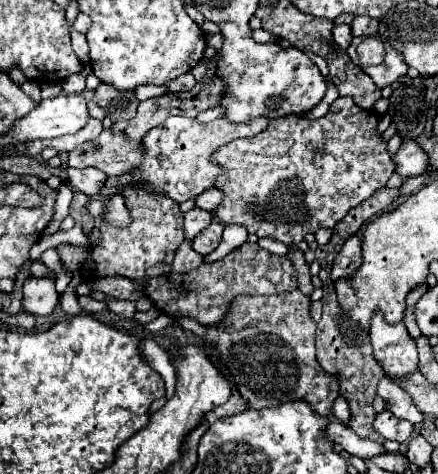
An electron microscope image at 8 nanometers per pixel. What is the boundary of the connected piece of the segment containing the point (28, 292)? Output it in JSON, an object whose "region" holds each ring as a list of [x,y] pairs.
{"region":[[[28,277],[22,293],[24,293],[22,307],[24,307],[24,311],[28,311],[32,315],[52,315],[54,307],[58,305],[58,301],[56,301],[58,293],[54,289],[52,279]]]}

